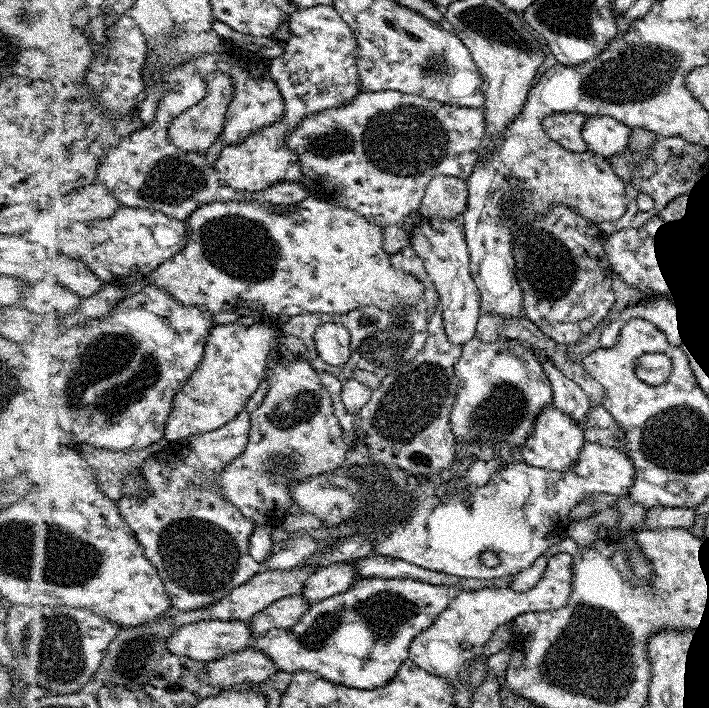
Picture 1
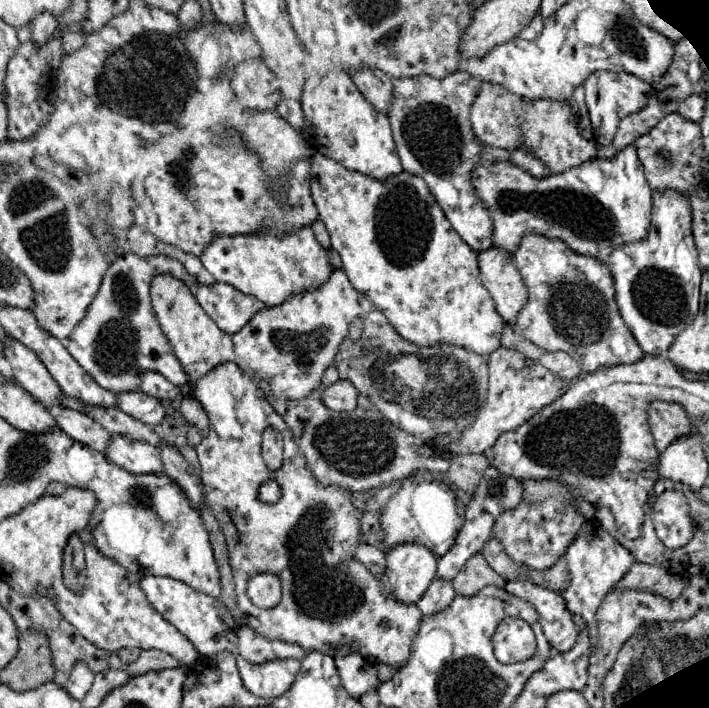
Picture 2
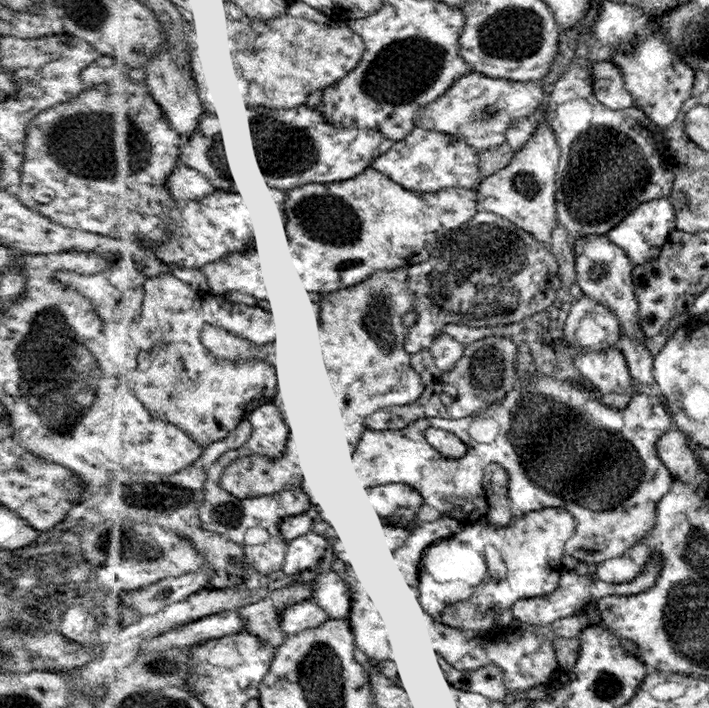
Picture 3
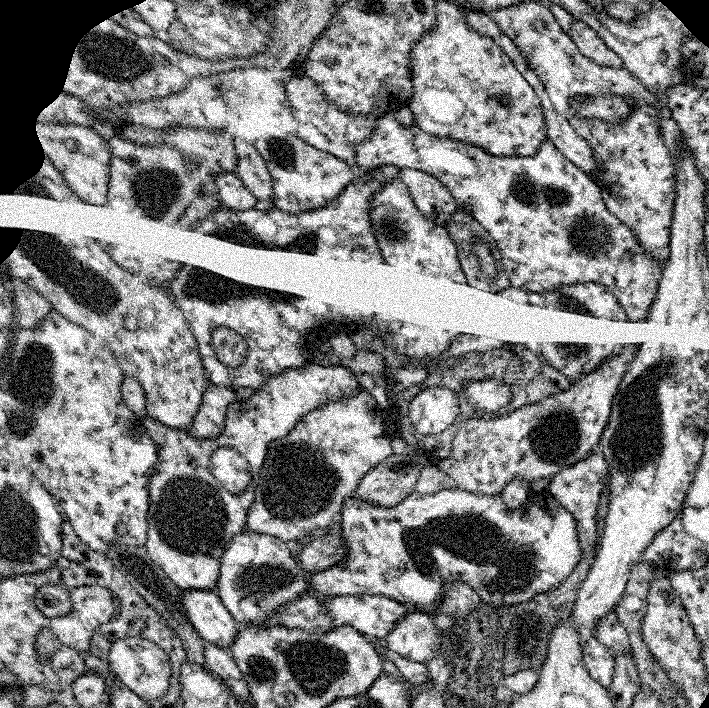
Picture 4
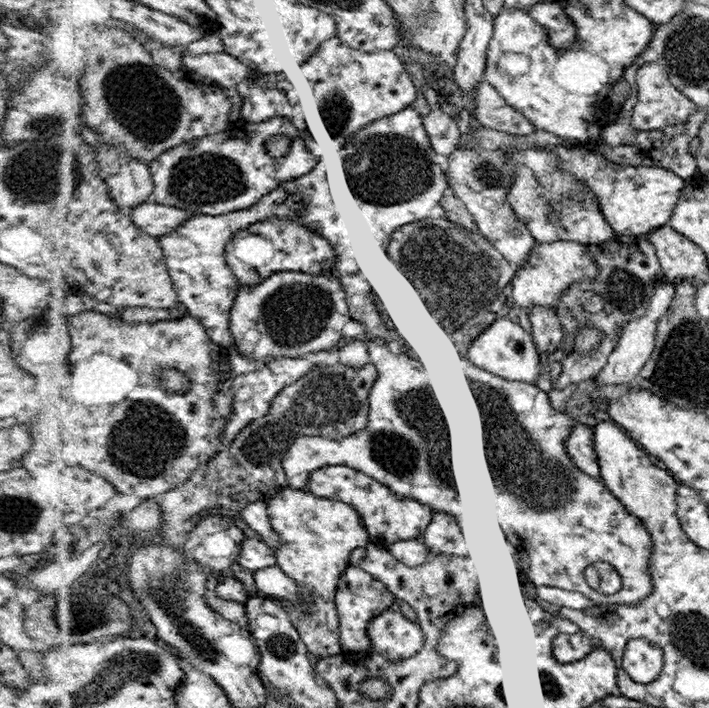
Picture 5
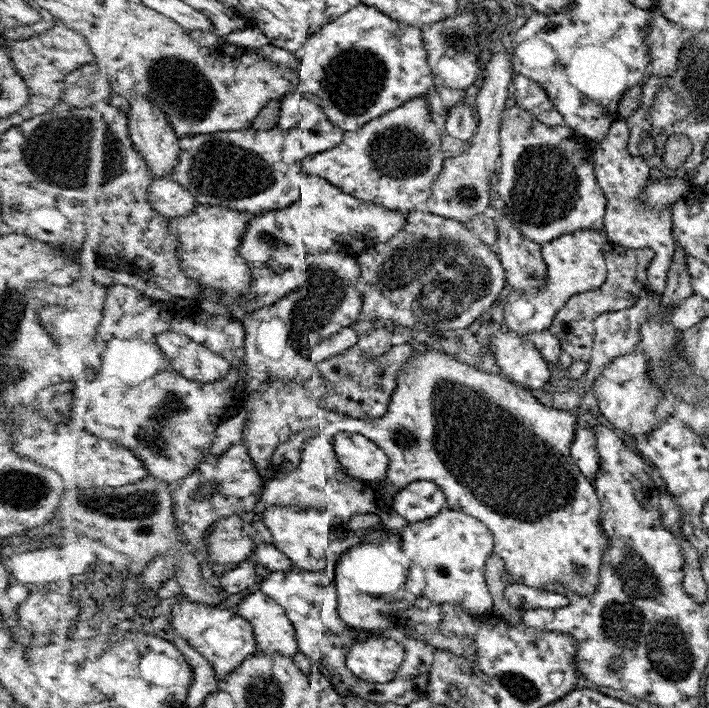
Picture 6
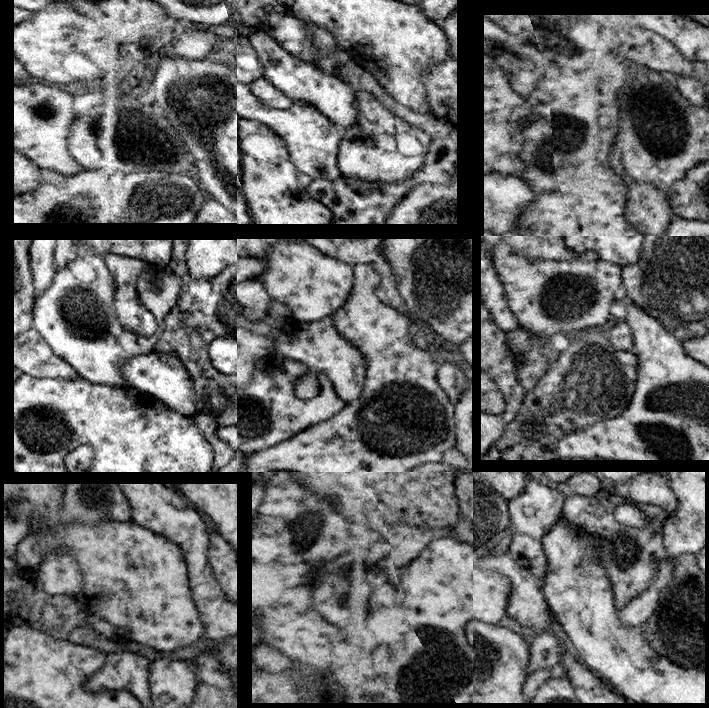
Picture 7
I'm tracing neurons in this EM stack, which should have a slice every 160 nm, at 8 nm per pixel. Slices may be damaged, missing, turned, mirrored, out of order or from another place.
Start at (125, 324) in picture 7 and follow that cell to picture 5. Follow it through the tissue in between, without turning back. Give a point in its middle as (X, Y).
(562, 30)

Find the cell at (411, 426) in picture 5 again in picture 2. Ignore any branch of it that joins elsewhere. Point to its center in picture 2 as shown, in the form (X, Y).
(331, 604)

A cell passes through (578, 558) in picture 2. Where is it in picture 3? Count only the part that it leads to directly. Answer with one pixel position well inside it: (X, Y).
(704, 200)

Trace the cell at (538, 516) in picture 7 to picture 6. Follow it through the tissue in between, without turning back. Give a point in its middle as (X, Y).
(576, 264)

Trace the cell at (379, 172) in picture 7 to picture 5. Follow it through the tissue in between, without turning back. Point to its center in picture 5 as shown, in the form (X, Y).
(392, 635)

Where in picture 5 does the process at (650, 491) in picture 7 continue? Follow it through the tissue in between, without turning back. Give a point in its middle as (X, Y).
(681, 259)

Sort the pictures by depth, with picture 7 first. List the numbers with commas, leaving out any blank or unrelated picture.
7, 5, 6, 3, 2, 1, 4

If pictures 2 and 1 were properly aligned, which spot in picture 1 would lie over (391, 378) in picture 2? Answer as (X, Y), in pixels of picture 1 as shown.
(362, 335)

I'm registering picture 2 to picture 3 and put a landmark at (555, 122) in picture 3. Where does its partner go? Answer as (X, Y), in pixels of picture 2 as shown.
(600, 370)

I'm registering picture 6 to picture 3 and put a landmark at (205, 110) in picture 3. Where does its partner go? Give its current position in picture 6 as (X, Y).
(182, 123)

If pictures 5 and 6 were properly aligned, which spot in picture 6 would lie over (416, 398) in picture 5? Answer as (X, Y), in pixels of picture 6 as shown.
(429, 375)

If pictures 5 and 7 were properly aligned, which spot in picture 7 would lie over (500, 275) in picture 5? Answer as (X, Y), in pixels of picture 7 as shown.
(501, 527)

